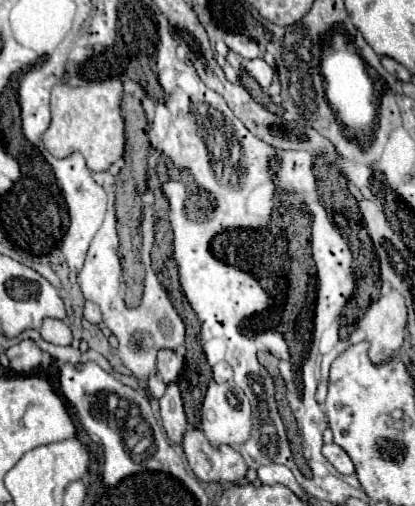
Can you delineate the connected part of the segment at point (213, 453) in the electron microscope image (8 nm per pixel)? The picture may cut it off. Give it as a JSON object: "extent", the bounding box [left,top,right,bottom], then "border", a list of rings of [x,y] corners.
{"extent":[182,426,246,482],"border":[[[188,426],[182,448],[188,464],[202,482],[240,482],[246,476],[246,464],[240,452],[232,446],[212,446],[200,428]]]}

